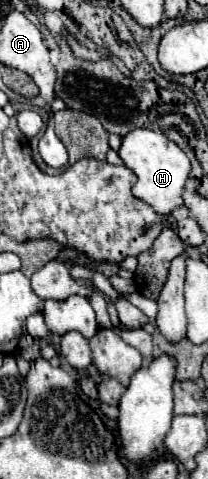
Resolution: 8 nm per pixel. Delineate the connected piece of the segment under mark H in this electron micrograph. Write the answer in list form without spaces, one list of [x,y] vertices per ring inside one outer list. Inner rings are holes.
[[[135,129],[123,137],[121,149],[117,153],[123,163],[137,175],[137,183],[133,187],[133,195],[137,199],[151,205],[159,215],[169,215],[173,209],[183,205],[181,193],[191,173],[191,163],[171,139],[151,129]]]

